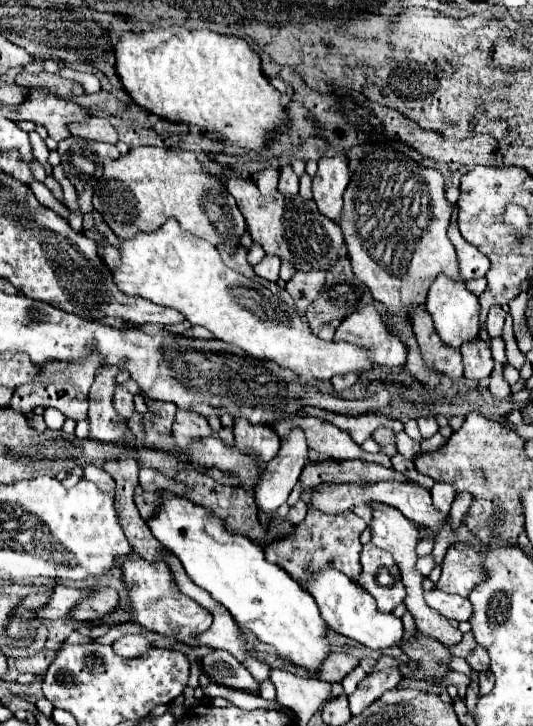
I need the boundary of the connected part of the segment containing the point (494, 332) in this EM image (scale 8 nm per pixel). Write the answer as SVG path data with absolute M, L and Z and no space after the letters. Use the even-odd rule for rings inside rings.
M502 306L490 308L488 320L486 320L486 330L488 330L488 336L490 336L490 338L500 338L500 336L502 336L504 318L506 318L506 312L502 310Z

